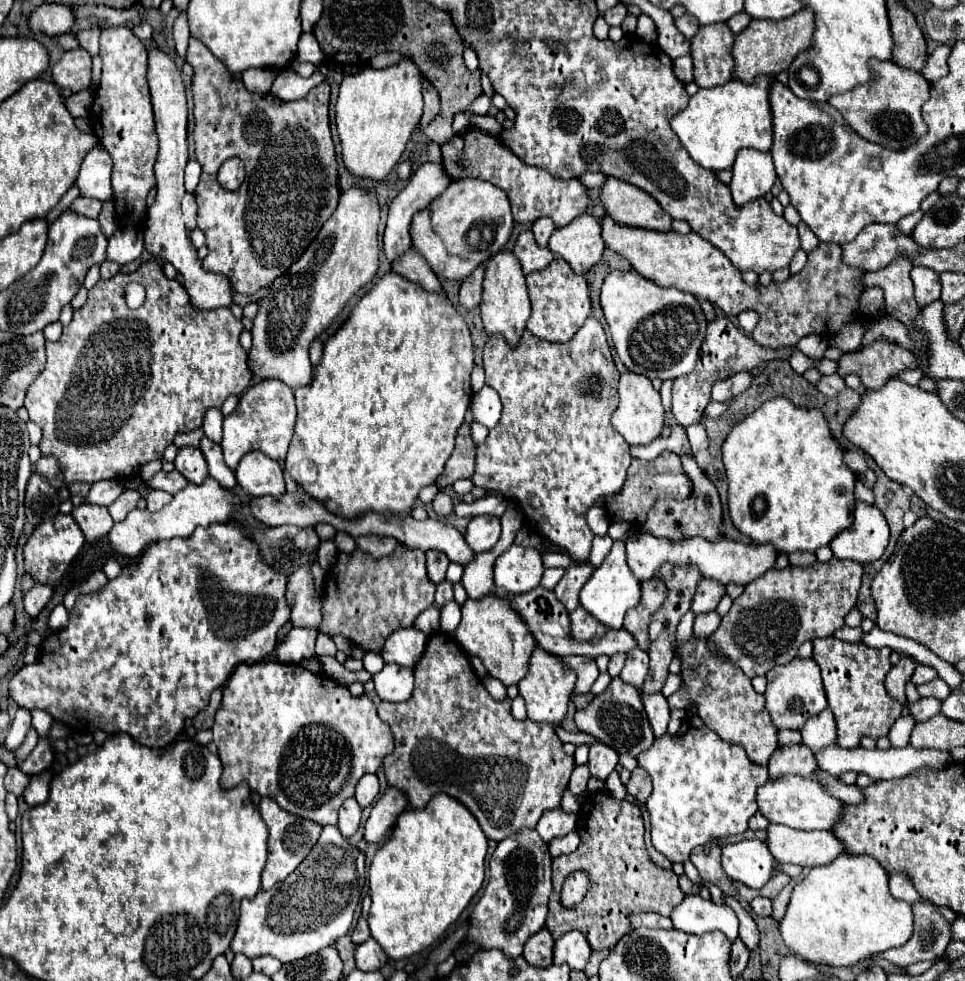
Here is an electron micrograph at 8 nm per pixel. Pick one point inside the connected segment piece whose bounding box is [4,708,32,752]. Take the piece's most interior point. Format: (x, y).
(21, 723)

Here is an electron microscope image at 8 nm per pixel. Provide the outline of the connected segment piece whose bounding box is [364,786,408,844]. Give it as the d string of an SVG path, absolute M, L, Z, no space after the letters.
M388 788L380 798L378 802L372 806L372 812L370 812L370 818L366 820L366 830L364 830L364 838L370 842L370 844L380 844L386 834L390 832L390 828L394 826L396 822L396 816L400 812L404 812L408 806L408 798L402 790L398 788Z

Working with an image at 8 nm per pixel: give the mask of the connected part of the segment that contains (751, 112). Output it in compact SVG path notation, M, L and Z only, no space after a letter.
M772 74L756 78L752 84L730 80L722 86L698 90L686 110L672 118L672 130L680 138L694 162L708 170L724 170L734 164L740 148L756 148L768 152L772 148L772 110L770 110L770 84Z

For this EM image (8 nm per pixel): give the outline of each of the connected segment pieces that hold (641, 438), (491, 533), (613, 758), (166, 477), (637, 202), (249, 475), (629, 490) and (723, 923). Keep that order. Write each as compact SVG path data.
M624 372L618 382L618 408L612 414L614 428L626 438L628 444L650 444L656 440L664 426L664 406L660 402L660 394L654 390L652 382L640 374Z
M482 514L476 516L466 530L466 542L474 552L484 552L490 550L498 538L500 538L500 518L498 516L490 516L490 514Z
M596 742L590 746L588 768L590 768L592 776L606 780L606 776L614 770L616 764L618 764L618 754L610 746L606 746L602 742Z
M160 470L160 472L154 474L154 478L148 480L146 484L148 484L148 488L158 488L158 490L166 490L166 492L170 492L170 494L176 494L176 490L182 490L182 488L188 484L188 480L186 480L184 476L180 476L176 470L174 470L174 472L164 472L164 470Z
M608 176L600 188L600 202L606 216L622 226L670 230L672 218L664 214L662 206L648 192L612 176Z
M260 450L244 454L236 468L238 486L250 496L280 496L284 492L284 474L276 460Z
M666 450L650 462L634 458L628 468L628 478L626 478L622 490L604 500L604 510L610 520L624 520L634 526L640 526L656 500L666 498L666 496L674 498L674 500L684 500L684 498L688 498L688 494L692 494L692 482L682 468L680 456Z
M698 894L686 896L670 914L676 930L690 934L706 934L720 930L732 942L738 936L738 918L728 906L718 906L712 900L704 900Z

